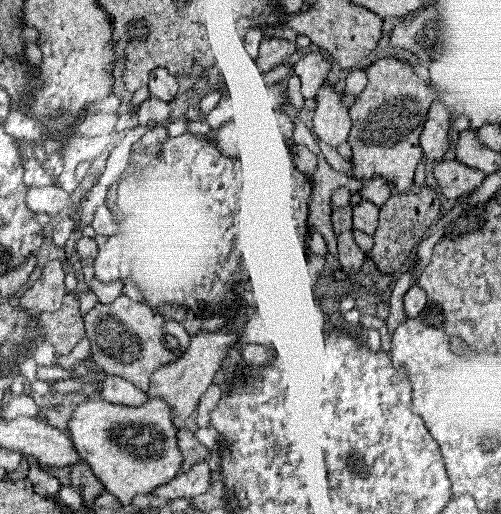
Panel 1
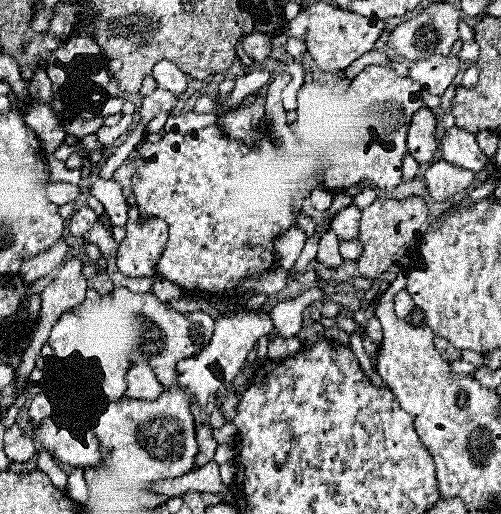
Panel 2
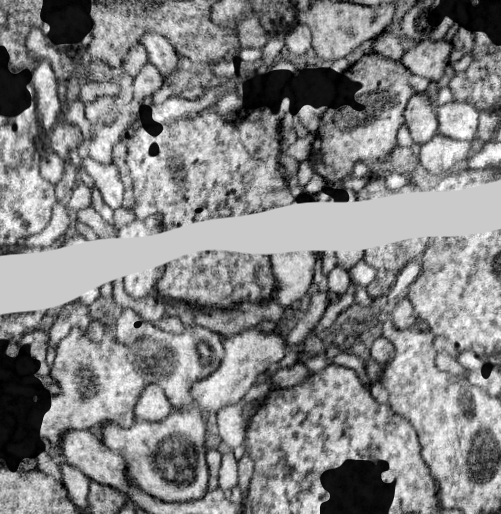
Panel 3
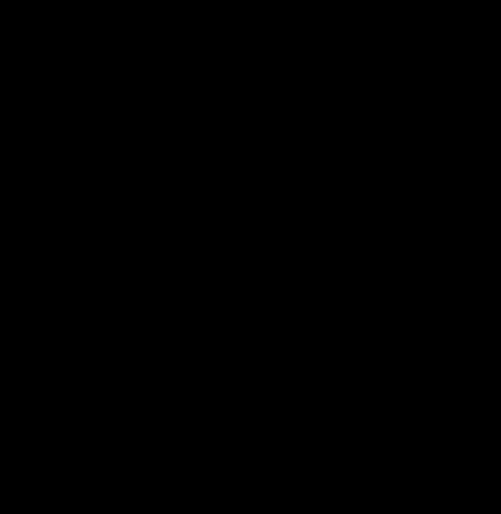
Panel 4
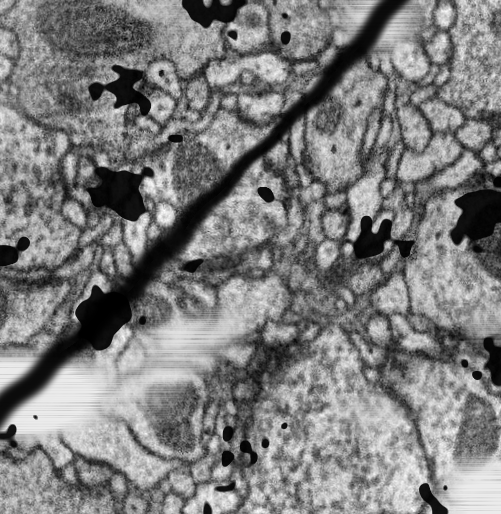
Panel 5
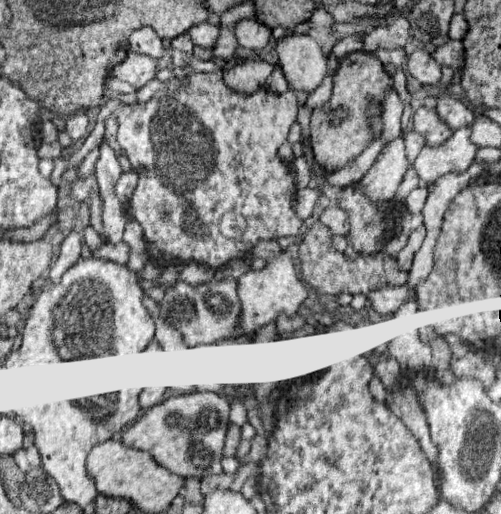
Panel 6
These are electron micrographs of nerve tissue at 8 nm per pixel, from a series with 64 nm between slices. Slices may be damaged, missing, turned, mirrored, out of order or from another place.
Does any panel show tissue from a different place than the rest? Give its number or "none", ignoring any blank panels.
none

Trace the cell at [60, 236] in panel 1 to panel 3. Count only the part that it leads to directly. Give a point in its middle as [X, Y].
[82, 198]

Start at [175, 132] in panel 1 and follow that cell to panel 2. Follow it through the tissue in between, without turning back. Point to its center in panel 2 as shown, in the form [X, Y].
[187, 123]

